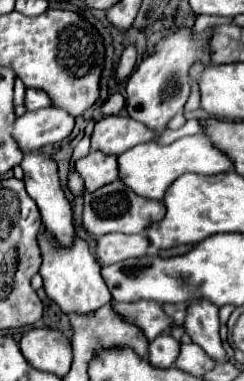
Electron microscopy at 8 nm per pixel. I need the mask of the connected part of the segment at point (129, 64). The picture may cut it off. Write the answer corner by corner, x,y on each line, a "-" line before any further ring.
129,46
123,54
121,54
121,60
119,60
119,68
117,68
117,80
121,82
125,76
129,76
135,68
135,48

